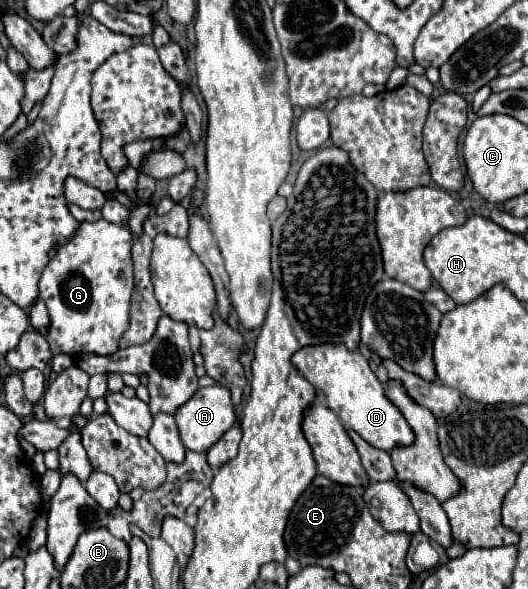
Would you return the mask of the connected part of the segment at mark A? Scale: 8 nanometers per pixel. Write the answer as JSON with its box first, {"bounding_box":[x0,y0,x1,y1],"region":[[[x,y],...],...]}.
{"bounding_box":[175,384,237,452],"region":[[[219,384],[209,388],[199,388],[193,394],[193,398],[175,412],[175,420],[177,420],[177,428],[181,432],[181,442],[185,444],[185,448],[195,452],[207,452],[237,420],[233,402],[231,402],[231,392]]]}

